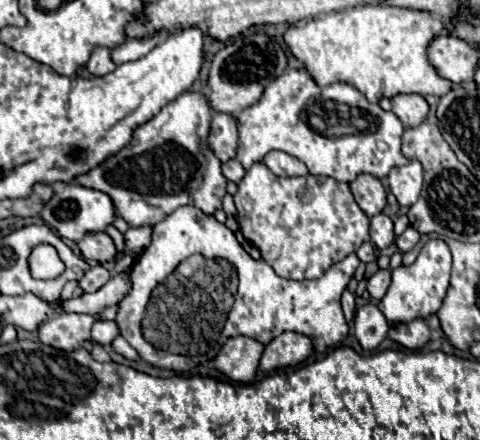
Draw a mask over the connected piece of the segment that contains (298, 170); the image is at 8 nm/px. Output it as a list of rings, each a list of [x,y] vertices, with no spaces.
[[[268,152],[264,156],[264,164],[276,176],[306,176],[308,174],[306,164],[286,152]]]

